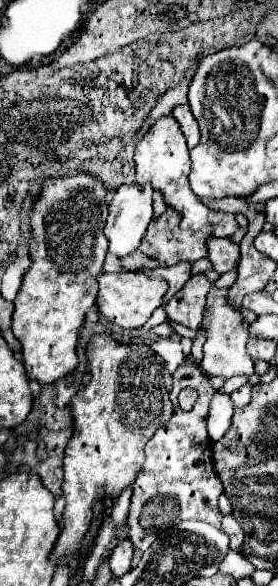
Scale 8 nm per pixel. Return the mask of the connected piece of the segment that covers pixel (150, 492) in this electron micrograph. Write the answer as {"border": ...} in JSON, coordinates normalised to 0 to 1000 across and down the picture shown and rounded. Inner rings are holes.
{"border":[[[651,623],[622,637],[622,715],[594,729],[565,732],[550,749],[536,749],[536,756],[522,759],[522,790],[507,794],[507,804],[493,807],[493,817],[478,824],[464,869],[464,920],[478,920],[486,930],[478,964],[500,961],[522,937],[536,937],[536,930],[565,920],[565,913],[579,913],[579,906],[637,896],[658,886],[709,886],[795,899],[802,879],[788,875],[781,852],[802,841],[802,828],[766,804],[759,749],[737,722],[766,671],[773,664],[759,660],[752,643],[701,623]],[[665,660],[694,660],[716,667],[716,681],[694,701],[658,701],[637,688],[637,674]]]}

